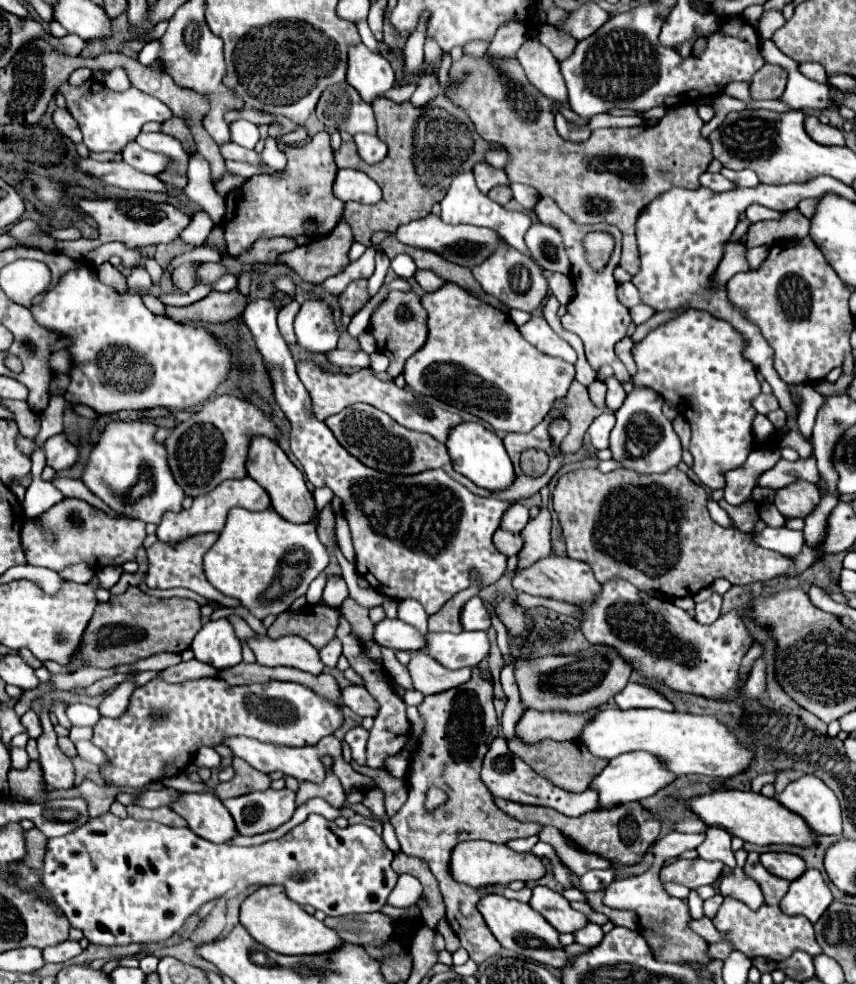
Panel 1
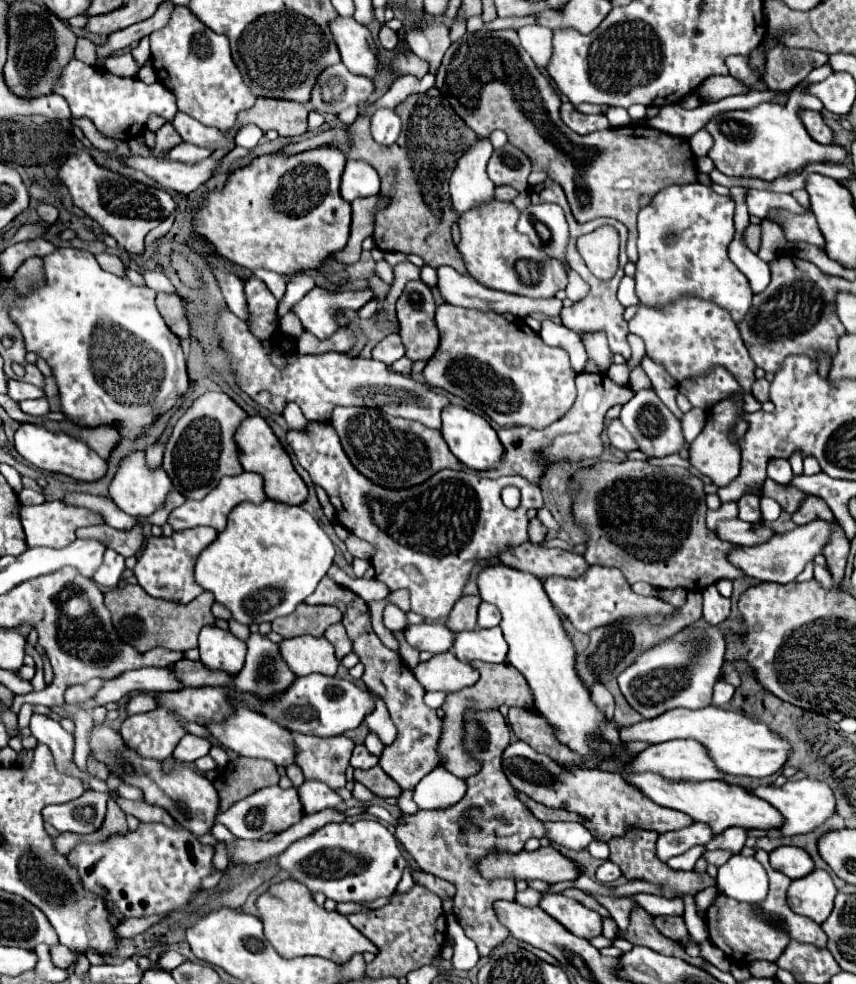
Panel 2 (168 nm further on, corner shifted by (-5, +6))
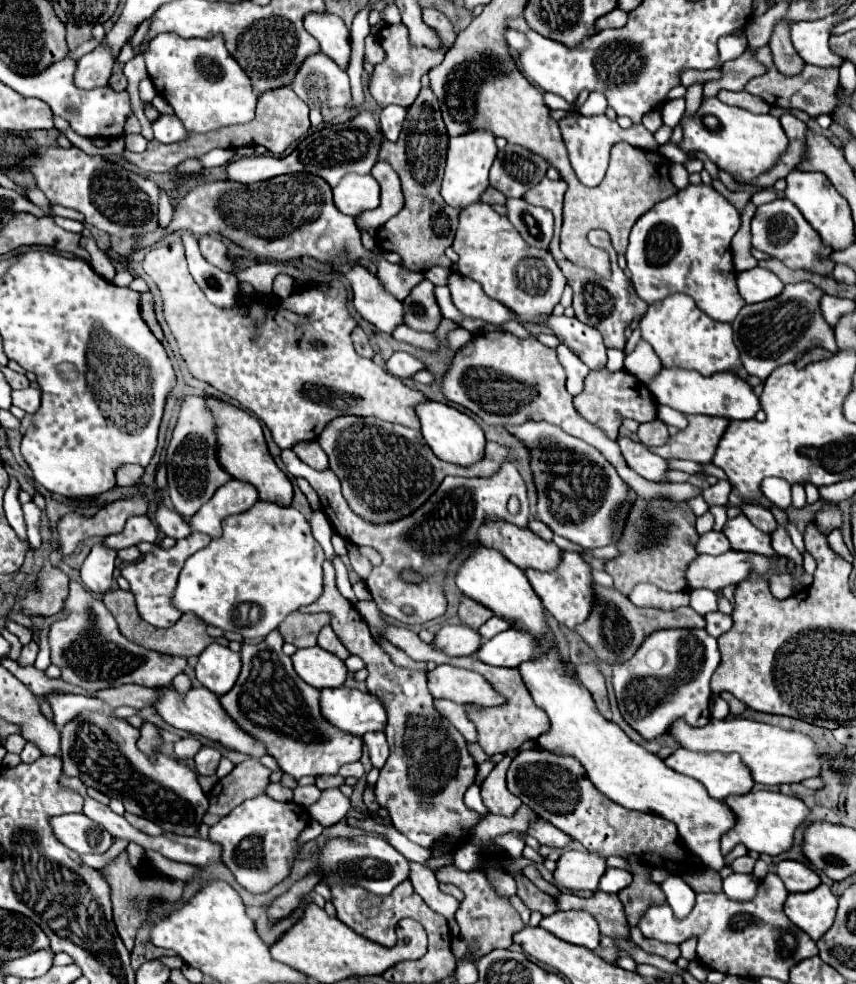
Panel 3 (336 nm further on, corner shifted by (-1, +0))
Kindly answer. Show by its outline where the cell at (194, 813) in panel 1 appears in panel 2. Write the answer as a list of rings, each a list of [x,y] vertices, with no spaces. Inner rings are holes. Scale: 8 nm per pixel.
[[[105,724],[93,726],[89,734],[89,748],[91,748],[91,756],[97,762],[105,764],[109,772],[117,772],[117,776],[121,776],[125,784],[141,788],[143,800],[147,804],[165,808],[173,816],[173,820],[177,820],[179,826],[187,828],[195,836],[203,836],[211,830],[217,810],[219,810],[219,796],[217,796],[215,786],[201,772],[193,770],[191,766],[183,762],[175,762],[171,770],[165,772],[163,762],[139,756],[129,746],[125,746],[125,742],[121,740],[121,734],[115,728],[105,726]]]

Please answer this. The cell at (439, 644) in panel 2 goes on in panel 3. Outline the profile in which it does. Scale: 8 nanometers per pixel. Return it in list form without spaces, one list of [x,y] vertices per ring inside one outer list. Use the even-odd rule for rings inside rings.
[[[443,626],[433,638],[433,648],[447,656],[469,656],[477,646],[481,646],[481,636],[467,626]]]

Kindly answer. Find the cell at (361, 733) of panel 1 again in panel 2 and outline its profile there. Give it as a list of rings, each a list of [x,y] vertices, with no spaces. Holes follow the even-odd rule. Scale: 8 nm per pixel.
[[[357,744],[357,746],[355,746],[353,756],[351,756],[351,766],[353,766],[353,768],[369,770],[369,768],[377,766],[377,762],[379,762],[379,760],[377,760],[373,754],[369,754],[365,746],[361,746],[361,744]]]

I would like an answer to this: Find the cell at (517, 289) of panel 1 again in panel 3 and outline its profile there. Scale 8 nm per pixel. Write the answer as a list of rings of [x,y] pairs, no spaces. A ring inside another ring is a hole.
[[[473,202],[459,214],[459,226],[451,248],[459,254],[459,274],[479,282],[483,292],[513,310],[521,322],[537,322],[553,312],[567,284],[549,250],[537,250],[517,234],[507,216],[497,214],[485,202]]]

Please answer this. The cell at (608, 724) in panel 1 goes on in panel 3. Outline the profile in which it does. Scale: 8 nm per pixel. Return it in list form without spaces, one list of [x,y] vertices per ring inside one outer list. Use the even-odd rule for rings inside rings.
[[[729,716],[725,720],[711,718],[707,726],[695,728],[689,726],[683,718],[677,718],[671,728],[669,736],[685,750],[703,750],[703,752],[737,752],[743,764],[751,770],[755,782],[765,786],[777,784],[791,784],[801,782],[803,778],[819,776],[819,750],[815,748],[813,740],[801,732],[789,732],[771,724],[761,724],[747,718]]]

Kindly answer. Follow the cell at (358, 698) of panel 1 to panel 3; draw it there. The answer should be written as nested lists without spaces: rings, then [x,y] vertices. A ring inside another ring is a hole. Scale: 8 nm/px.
[[[371,732],[371,734],[365,734],[363,740],[369,748],[369,756],[371,756],[373,766],[379,768],[381,764],[385,764],[387,756],[389,756],[389,744],[387,744],[385,734],[383,732]]]

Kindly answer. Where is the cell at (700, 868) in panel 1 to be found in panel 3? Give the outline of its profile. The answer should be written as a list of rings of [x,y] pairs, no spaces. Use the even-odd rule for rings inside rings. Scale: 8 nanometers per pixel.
[[[741,856],[741,858],[735,858],[727,866],[733,868],[733,872],[751,872],[753,870],[753,864],[755,864],[755,860],[751,856]]]

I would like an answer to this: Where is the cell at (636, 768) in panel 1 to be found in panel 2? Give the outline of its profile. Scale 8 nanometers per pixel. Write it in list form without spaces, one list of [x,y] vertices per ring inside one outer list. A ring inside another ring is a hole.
[[[669,740],[669,742],[653,744],[647,750],[639,752],[629,766],[635,772],[643,772],[643,770],[661,772],[665,778],[671,780],[723,780],[725,778],[725,774],[717,770],[717,766],[713,764],[709,752],[705,752],[705,746],[699,744],[697,740]]]

